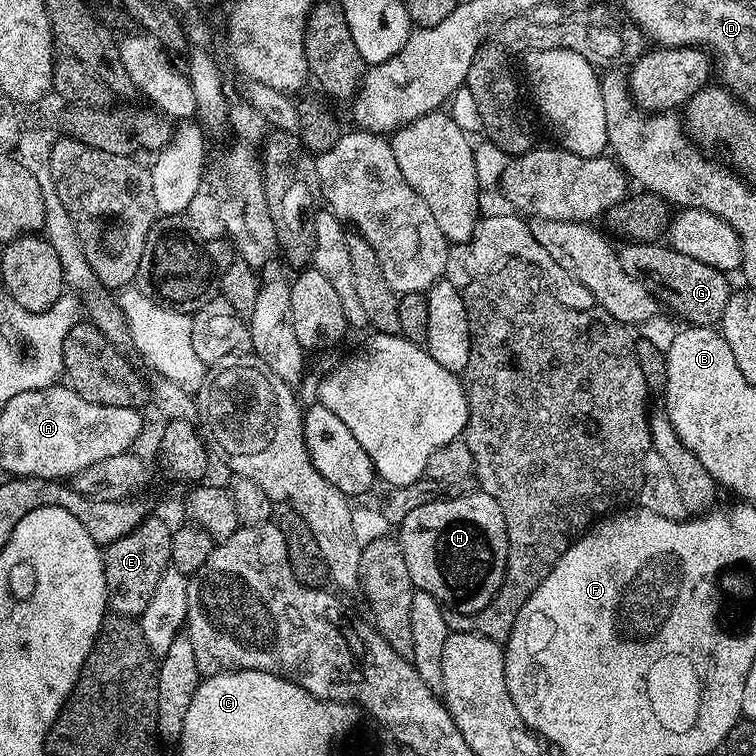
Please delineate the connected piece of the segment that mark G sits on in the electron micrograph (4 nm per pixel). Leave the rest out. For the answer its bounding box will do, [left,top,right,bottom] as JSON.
[619,242,734,326]

